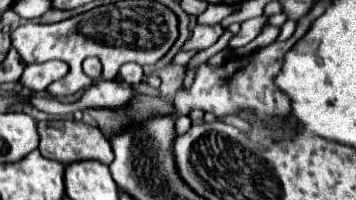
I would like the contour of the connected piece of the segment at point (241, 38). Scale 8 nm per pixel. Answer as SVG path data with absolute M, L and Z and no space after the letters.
M259 16L259 18L251 18L251 20L245 20L241 24L241 32L233 36L231 40L231 46L229 49L241 48L241 46L247 46L251 40L257 38L257 34L261 34L261 30L267 26L267 16Z

